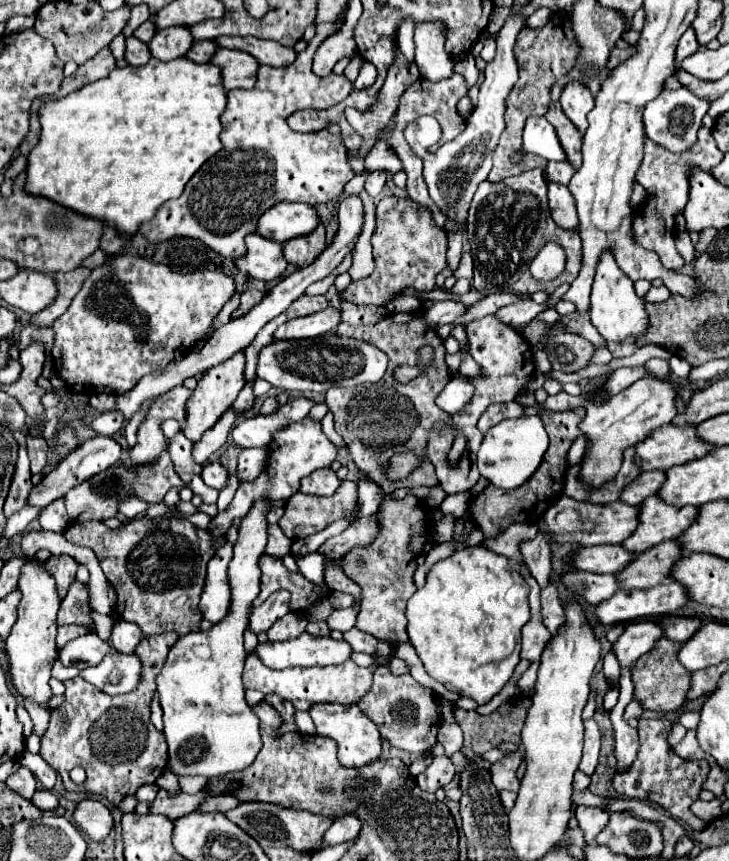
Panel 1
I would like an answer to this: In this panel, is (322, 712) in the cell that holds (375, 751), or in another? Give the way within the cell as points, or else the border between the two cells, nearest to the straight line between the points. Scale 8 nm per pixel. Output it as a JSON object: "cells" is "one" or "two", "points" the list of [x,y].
{"cells":"one","points":[[349,734]]}

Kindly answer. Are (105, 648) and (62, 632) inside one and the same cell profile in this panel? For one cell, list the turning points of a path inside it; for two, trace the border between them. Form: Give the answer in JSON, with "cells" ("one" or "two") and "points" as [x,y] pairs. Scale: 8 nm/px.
{"cells":"two","points":[[58,650],[61,650],[69,641],[72,641],[73,639],[80,637],[81,635],[86,635],[88,632]]}

